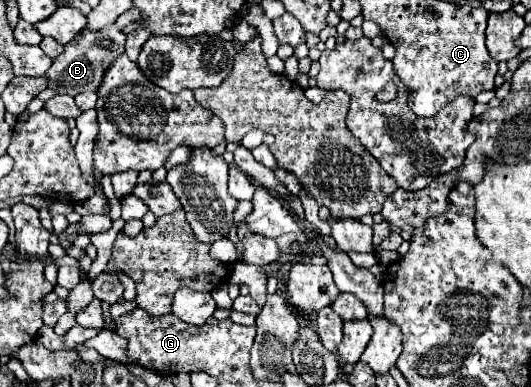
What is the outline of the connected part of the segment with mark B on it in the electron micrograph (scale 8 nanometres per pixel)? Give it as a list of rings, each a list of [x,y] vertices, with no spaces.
[[[107,26],[99,32],[83,30],[75,40],[65,44],[65,52],[57,56],[47,70],[49,88],[53,88],[57,94],[67,96],[77,96],[81,92],[97,92],[103,80],[103,72],[107,72],[107,68],[111,66],[111,60],[117,60],[119,54],[125,52],[125,40],[127,34],[117,26]]]

